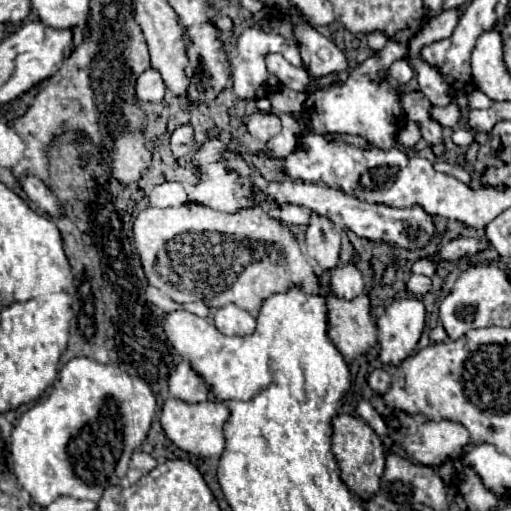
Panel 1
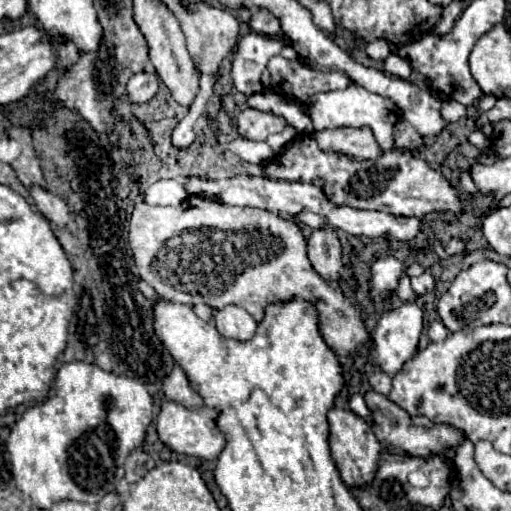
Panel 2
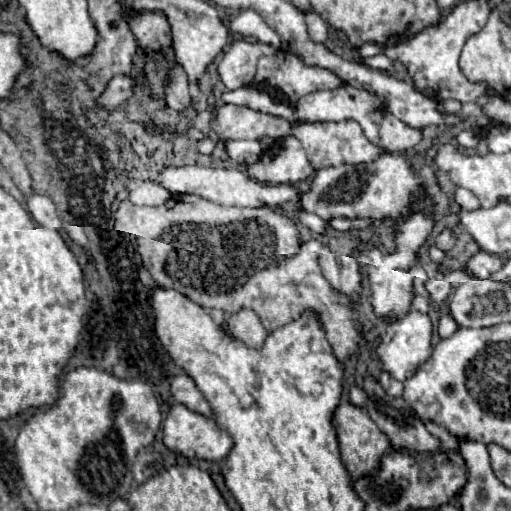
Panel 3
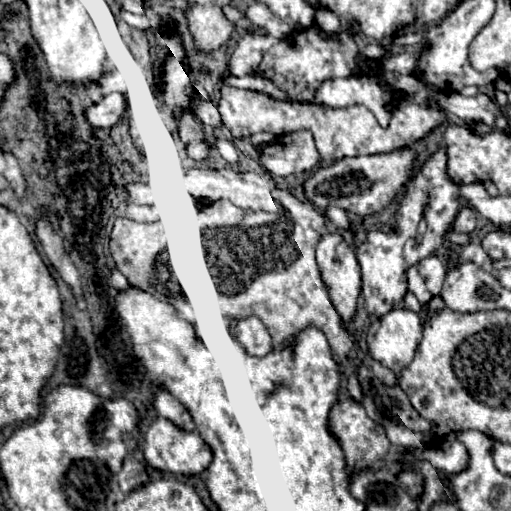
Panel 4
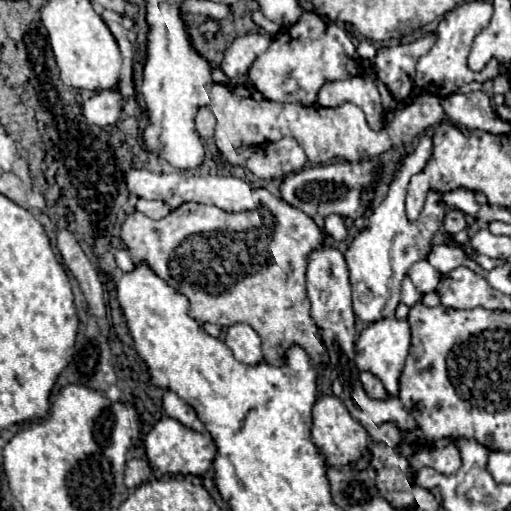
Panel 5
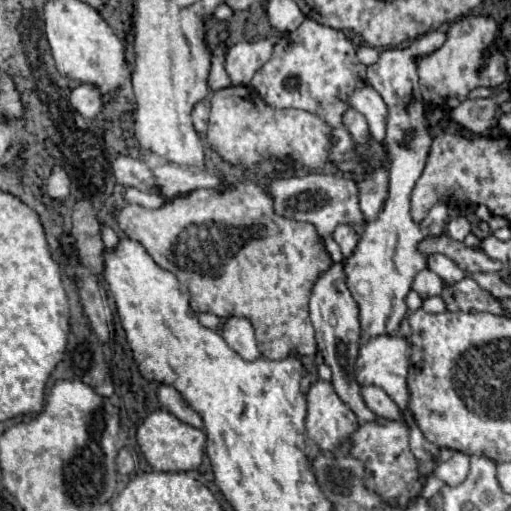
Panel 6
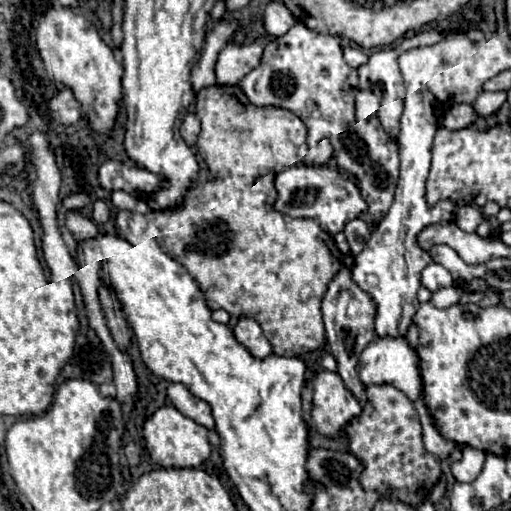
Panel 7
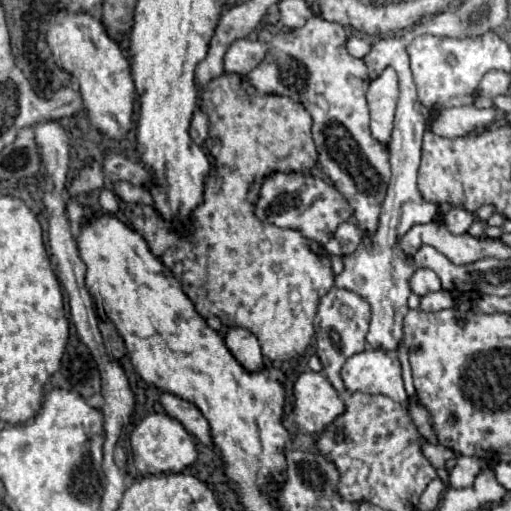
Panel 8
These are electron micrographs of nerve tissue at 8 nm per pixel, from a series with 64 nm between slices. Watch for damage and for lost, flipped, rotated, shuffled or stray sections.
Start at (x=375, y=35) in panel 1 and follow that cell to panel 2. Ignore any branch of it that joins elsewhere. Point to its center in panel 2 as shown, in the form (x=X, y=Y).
(x=378, y=50)

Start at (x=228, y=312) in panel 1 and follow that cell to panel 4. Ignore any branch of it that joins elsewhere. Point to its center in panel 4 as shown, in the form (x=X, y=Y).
(x=251, y=333)

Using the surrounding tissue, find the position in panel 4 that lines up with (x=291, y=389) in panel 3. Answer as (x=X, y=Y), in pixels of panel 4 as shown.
(x=298, y=392)

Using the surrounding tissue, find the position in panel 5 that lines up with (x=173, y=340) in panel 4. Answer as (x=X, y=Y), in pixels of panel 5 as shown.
(x=182, y=336)

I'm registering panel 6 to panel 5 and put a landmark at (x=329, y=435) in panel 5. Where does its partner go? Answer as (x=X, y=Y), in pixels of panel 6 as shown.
(x=325, y=426)

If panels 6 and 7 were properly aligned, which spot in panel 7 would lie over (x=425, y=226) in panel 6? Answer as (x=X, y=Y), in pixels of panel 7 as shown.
(x=435, y=220)

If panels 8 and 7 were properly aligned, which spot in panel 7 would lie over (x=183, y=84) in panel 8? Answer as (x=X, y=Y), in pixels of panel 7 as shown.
(x=173, y=90)

